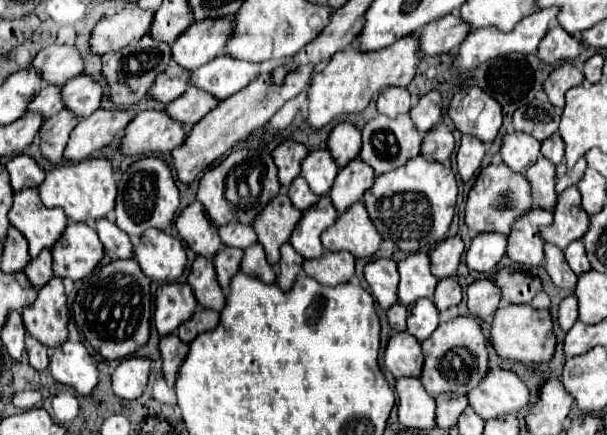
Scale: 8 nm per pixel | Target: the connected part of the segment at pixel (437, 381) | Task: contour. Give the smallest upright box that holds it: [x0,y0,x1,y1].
[422,317,488,397]

